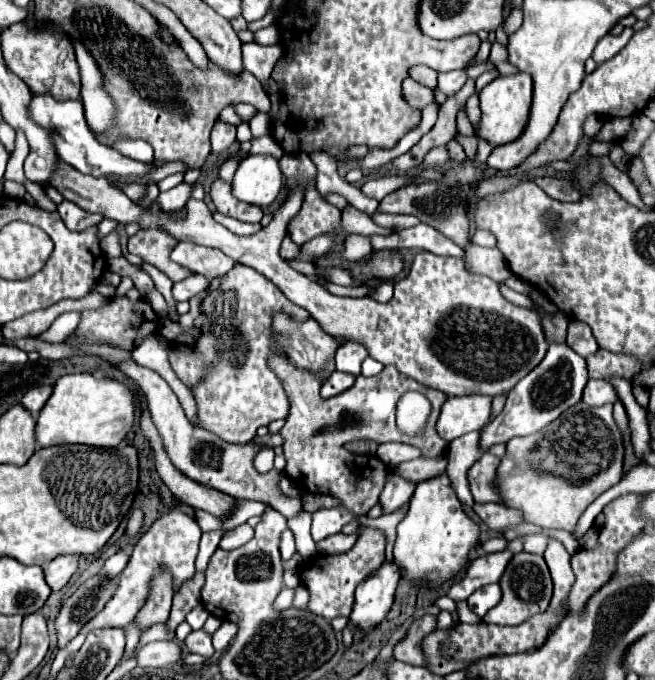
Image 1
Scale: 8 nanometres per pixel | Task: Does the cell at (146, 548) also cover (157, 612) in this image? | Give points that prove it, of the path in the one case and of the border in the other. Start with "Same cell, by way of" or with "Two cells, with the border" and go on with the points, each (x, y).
Two cells, with the border (135, 620), (151, 592), (152, 576), (158, 574), (160, 570), (166, 569), (173, 576), (172, 586), (175, 593)

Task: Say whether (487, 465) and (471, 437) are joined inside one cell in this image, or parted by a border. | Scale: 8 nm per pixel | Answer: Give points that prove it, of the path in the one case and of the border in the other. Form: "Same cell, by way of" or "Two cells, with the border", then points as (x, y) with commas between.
Two cells, with the border (475, 501), (469, 489), (467, 475), (469, 469), (472, 467), (472, 464), (475, 464), (476, 460), (479, 460), (482, 457), (483, 450)

